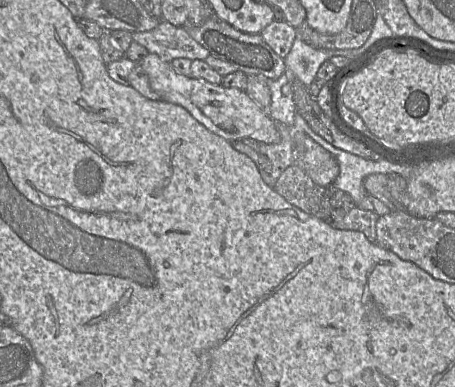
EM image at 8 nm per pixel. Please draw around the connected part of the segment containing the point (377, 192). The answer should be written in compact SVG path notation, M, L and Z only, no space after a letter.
M374 173L364 179L367 195L373 195L390 210L407 211L409 193L407 181L397 173Z

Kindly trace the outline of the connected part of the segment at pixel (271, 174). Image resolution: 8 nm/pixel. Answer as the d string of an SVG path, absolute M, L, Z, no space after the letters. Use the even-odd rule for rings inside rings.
M275 121L280 133L277 143L263 143L250 138L231 142L232 147L256 164L263 181L273 188L282 172L295 163L292 128Z

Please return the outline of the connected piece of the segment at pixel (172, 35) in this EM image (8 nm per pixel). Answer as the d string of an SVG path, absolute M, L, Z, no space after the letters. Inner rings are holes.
M160 20L157 27L150 31L132 33L133 41L144 46L149 53L158 55L163 61L171 63L177 58L193 60L205 60L210 53L196 42L187 32L185 26L176 27L171 23Z

